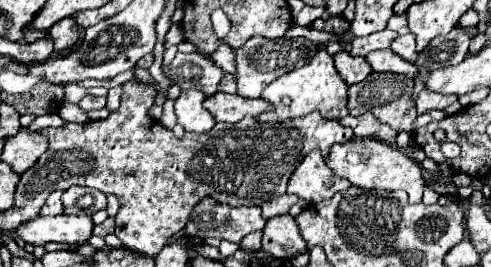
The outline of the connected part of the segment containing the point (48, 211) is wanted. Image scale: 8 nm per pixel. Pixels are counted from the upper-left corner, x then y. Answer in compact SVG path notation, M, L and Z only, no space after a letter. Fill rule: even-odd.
M55 191L49 195L49 199L45 201L41 215L61 215L63 213L63 203L61 203L61 191Z

